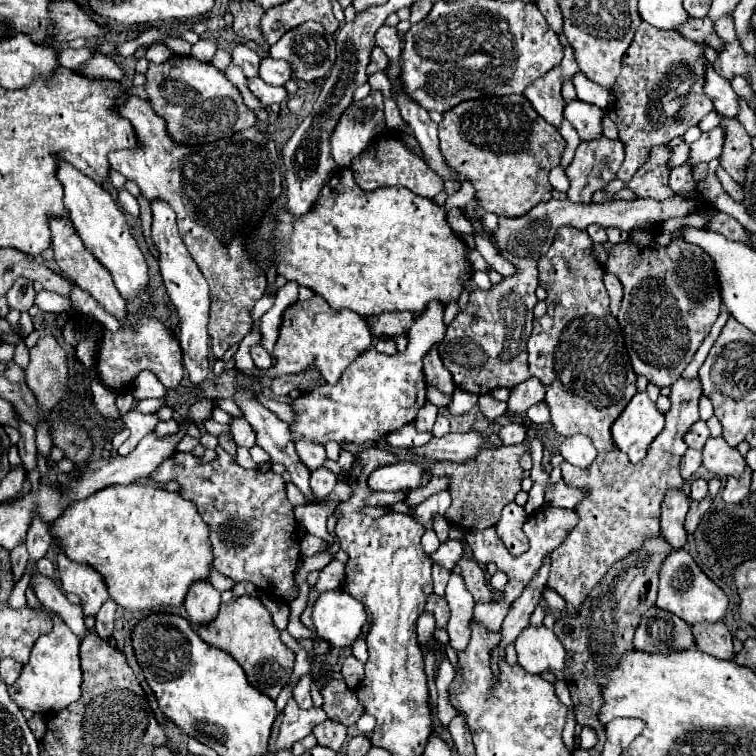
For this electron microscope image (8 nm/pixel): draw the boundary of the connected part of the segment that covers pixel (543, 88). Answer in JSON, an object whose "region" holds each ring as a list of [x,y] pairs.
{"region":[[[569,43],[563,44],[564,57],[561,64],[551,70],[549,74],[545,74],[543,78],[539,78],[537,82],[533,82],[529,88],[525,88],[523,96],[533,104],[535,112],[547,120],[549,124],[553,124],[555,128],[561,126],[563,120],[563,106],[565,100],[561,98],[561,84],[563,80],[569,80],[569,76],[573,76],[579,68],[575,62],[574,51]]]}

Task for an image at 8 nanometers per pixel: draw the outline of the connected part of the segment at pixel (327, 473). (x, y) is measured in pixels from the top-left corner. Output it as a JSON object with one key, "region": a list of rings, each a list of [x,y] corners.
{"region":[[[323,466],[323,468],[317,468],[315,472],[311,472],[311,482],[309,484],[311,484],[311,490],[313,490],[315,496],[325,498],[325,496],[331,494],[333,486],[337,484],[337,478],[335,478],[335,474],[331,470],[327,470]]]}

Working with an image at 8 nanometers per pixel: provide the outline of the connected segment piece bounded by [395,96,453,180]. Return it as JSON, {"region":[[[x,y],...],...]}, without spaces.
{"region":[[[397,96],[395,102],[401,112],[401,118],[415,132],[415,138],[421,144],[421,150],[423,150],[423,156],[425,156],[425,162],[429,164],[429,168],[433,172],[437,172],[439,176],[443,176],[445,180],[449,180],[453,176],[453,172],[449,170],[449,166],[445,164],[445,160],[441,158],[441,152],[437,148],[439,146],[437,124],[429,118],[427,110],[419,104],[413,104],[413,100],[409,100],[409,96]]]}

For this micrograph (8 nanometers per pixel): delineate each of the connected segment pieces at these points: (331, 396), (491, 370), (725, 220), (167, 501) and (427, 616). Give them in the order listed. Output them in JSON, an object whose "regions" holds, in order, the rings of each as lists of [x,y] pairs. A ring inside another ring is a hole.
{"regions":[[[[373,346],[367,348],[367,352],[361,352],[361,356],[357,356],[357,360],[353,364],[349,364],[349,368],[343,372],[343,376],[339,378],[337,384],[321,384],[315,388],[305,388],[301,390],[301,396],[295,398],[291,402],[291,408],[295,412],[295,420],[291,424],[291,436],[293,442],[305,438],[309,442],[315,444],[327,444],[329,440],[337,442],[337,444],[367,444],[367,442],[375,442],[379,440],[379,436],[389,434],[399,430],[401,426],[413,422],[413,418],[417,416],[419,408],[425,404],[425,376],[423,376],[423,360],[417,360],[423,356],[413,356],[413,352],[405,350],[403,354],[381,354],[377,352]]],[[[699,190],[679,192],[667,200],[613,200],[605,204],[573,204],[569,200],[549,200],[531,208],[525,216],[517,218],[499,218],[497,230],[491,230],[491,240],[497,242],[497,250],[505,260],[509,260],[517,272],[509,278],[503,278],[491,290],[475,290],[469,296],[467,308],[455,316],[447,326],[445,338],[439,342],[439,356],[445,368],[453,374],[457,388],[473,392],[477,396],[491,392],[497,386],[513,388],[519,382],[525,382],[529,374],[527,366],[527,338],[533,326],[533,306],[537,304],[537,260],[549,250],[553,236],[559,226],[575,226],[585,230],[589,224],[599,224],[603,228],[619,228],[627,234],[635,230],[653,228],[669,218],[683,218],[697,210],[703,202]]],[[[717,212],[717,214],[711,218],[711,222],[707,224],[707,228],[715,230],[715,232],[721,232],[723,236],[729,236],[729,240],[741,240],[741,242],[745,242],[745,244],[751,246],[749,236],[745,234],[745,228],[743,228],[735,218],[731,218],[731,216],[725,214],[725,212]]],[[[133,482],[129,486],[109,486],[93,496],[71,504],[53,524],[51,536],[55,546],[73,562],[85,562],[95,568],[109,590],[109,598],[127,610],[145,610],[151,606],[179,608],[189,586],[195,580],[207,580],[213,566],[209,526],[201,520],[193,502],[179,494],[155,488],[153,484]]],[[[423,612],[417,620],[417,636],[421,644],[429,646],[429,640],[433,638],[433,630],[435,630],[435,620],[431,612]]]]}

